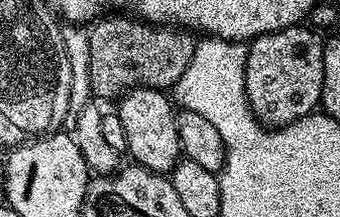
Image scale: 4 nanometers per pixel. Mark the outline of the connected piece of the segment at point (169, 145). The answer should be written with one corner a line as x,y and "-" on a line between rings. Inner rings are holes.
132,88
119,97
118,104
122,131
126,133
127,155
132,155
129,157
135,163
151,172
171,173
173,166
182,159
182,153
176,125
177,109
169,93
159,88

